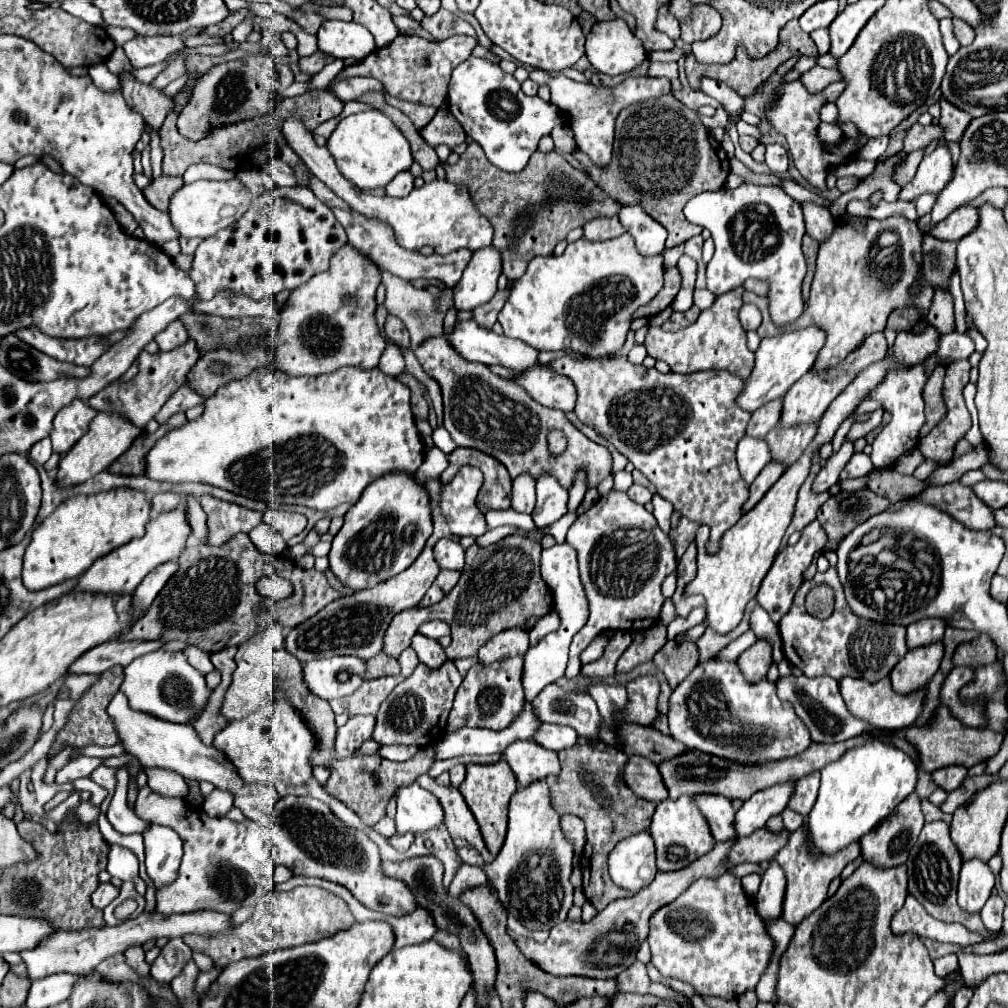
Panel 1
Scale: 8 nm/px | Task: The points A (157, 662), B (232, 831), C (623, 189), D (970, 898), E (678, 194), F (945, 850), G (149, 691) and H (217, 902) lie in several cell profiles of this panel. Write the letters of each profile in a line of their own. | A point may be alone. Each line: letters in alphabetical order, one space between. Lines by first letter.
A G
B H
C E
D
F

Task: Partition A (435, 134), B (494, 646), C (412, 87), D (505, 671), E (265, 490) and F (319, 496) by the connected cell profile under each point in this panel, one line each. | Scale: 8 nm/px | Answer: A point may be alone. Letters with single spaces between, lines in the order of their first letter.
A
B
C
D
E F

